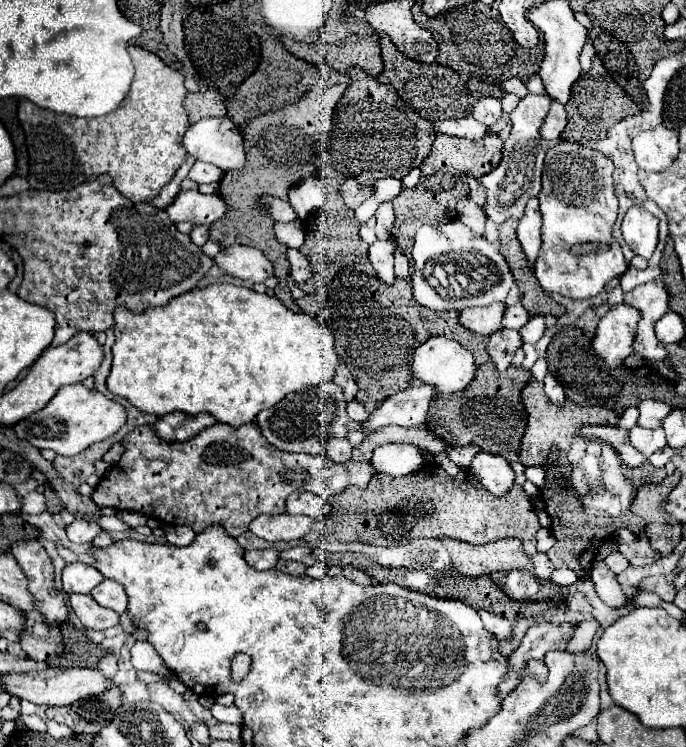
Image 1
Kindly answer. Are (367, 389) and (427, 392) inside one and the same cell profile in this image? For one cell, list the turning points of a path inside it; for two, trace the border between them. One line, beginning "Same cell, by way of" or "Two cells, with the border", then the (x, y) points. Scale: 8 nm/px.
Two cells, with the border (369, 413), (374, 412), (374, 410), (386, 398), (388, 398), (389, 395), (392, 395), (397, 391), (402, 391), (403, 389), (406, 389), (409, 386)

